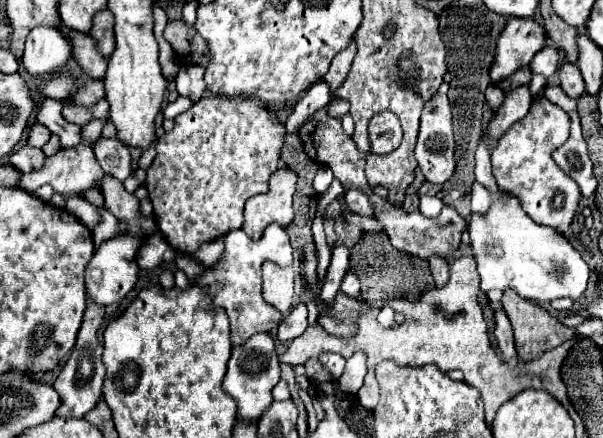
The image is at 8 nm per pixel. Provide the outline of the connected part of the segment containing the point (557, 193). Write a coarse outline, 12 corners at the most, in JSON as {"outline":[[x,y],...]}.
{"outline":[[534,99],[492,151],[498,187],[566,233],[582,199],[552,159],[568,113]]}

